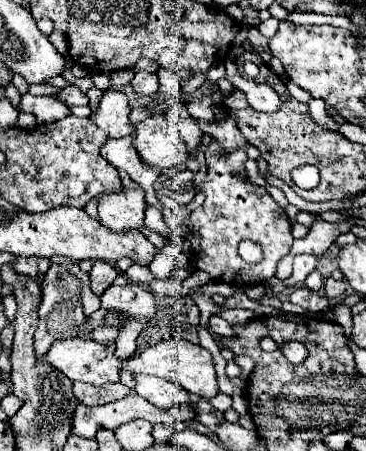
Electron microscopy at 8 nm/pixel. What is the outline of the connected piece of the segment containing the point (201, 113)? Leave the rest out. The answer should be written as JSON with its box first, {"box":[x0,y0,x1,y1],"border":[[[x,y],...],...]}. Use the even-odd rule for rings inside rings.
{"box":[187,97,215,123],"border":[[[195,97],[187,101],[187,111],[191,113],[191,117],[199,119],[199,121],[207,121],[207,123],[215,123],[215,115],[211,111],[211,97]]]}

